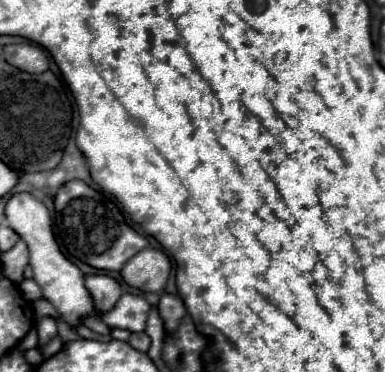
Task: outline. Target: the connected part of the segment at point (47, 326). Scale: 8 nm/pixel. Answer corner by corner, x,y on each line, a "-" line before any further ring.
43,317
37,323
37,333
39,333
39,343
45,345
57,335
57,321
53,317

